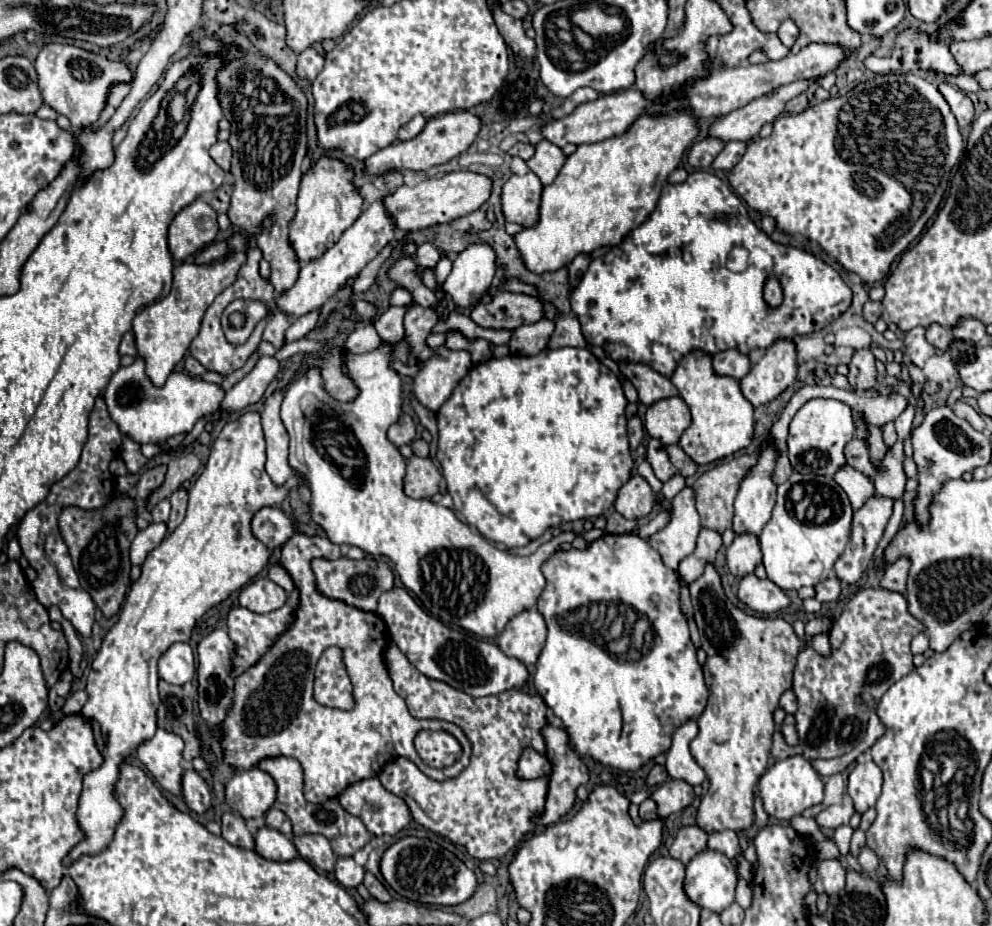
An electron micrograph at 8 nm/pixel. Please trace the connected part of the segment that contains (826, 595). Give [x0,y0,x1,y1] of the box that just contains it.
[815,576,841,602]

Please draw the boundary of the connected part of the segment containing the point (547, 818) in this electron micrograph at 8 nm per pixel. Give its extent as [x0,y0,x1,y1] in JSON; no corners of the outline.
[533,724,589,828]

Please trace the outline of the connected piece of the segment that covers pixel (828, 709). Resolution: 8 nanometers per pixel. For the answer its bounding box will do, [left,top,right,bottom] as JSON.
[771,588,923,760]

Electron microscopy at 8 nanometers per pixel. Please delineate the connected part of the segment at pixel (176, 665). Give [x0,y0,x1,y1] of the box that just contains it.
[159,644,195,686]

